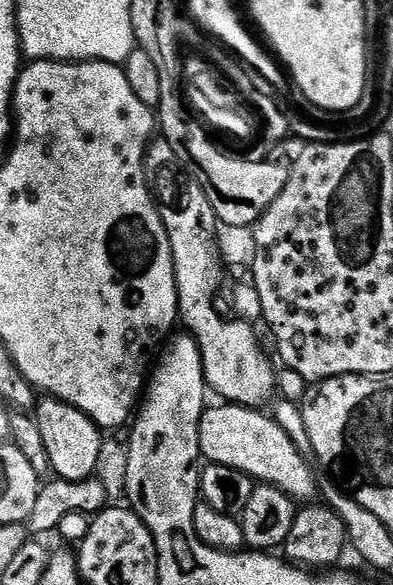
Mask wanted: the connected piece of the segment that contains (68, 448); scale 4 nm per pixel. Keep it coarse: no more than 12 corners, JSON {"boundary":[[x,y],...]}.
{"boundary":[[37,401],[51,469],[91,479],[103,433],[79,408]]}

